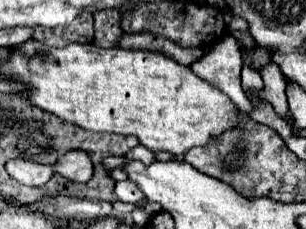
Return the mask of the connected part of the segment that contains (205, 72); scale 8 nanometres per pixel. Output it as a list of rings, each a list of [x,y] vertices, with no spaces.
[[[233,36],[219,40],[211,52],[201,58],[201,62],[191,64],[191,70],[203,80],[213,82],[213,86],[223,90],[247,114],[253,110],[241,88],[241,52]]]

